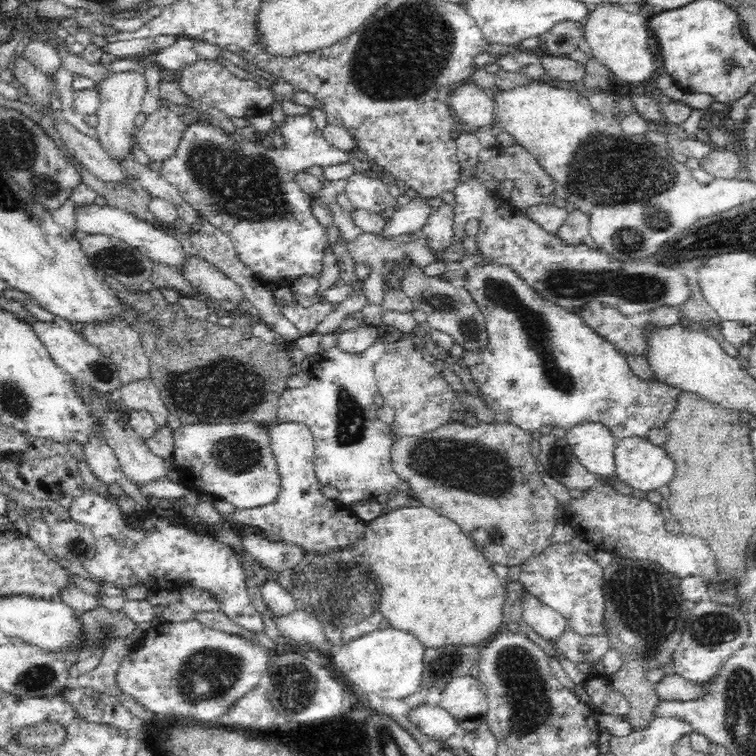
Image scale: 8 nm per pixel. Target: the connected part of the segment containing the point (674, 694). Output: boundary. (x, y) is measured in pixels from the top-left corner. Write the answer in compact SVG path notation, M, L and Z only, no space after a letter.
M668 674L660 682L654 683L658 698L667 701L694 700L706 692L706 684L693 683L680 675Z

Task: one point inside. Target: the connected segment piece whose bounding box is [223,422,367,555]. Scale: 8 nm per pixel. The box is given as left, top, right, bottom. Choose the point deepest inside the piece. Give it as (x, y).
(301, 515)

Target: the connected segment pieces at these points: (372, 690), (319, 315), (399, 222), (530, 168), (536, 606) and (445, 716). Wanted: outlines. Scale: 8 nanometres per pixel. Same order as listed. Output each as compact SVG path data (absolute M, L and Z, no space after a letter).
M399 628L376 629L360 638L343 644L335 657L332 657L336 670L342 672L344 683L357 695L375 694L379 698L403 700L414 692L421 690L422 677L424 676L424 655L426 647L411 632Z
M326 302L324 304L313 304L310 308L302 308L299 305L283 306L284 317L294 323L302 335L316 333L318 324L323 322L332 311L338 308L338 303Z
M424 196L411 199L406 202L405 207L398 206L396 211L389 218L389 223L384 227L384 238L398 237L399 235L419 232L426 224L432 208Z
M513 143L510 146L494 146L482 149L477 158L478 168L486 170L493 178L498 180L513 180L514 188L509 196L516 208L526 210L535 204L549 202L548 196L554 191L555 180L543 169L538 159L521 144Z
M526 593L522 601L522 618L547 641L555 640L567 629L566 619L553 608L546 606L536 596Z
M420 704L408 714L410 723L423 735L430 736L432 739L446 741L455 734L457 723L455 719L443 708Z

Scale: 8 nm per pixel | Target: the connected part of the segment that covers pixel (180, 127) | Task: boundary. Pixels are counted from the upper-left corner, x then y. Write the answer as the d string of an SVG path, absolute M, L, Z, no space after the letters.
M161 106L146 116L135 141L151 162L163 162L172 156L186 124L169 107Z

